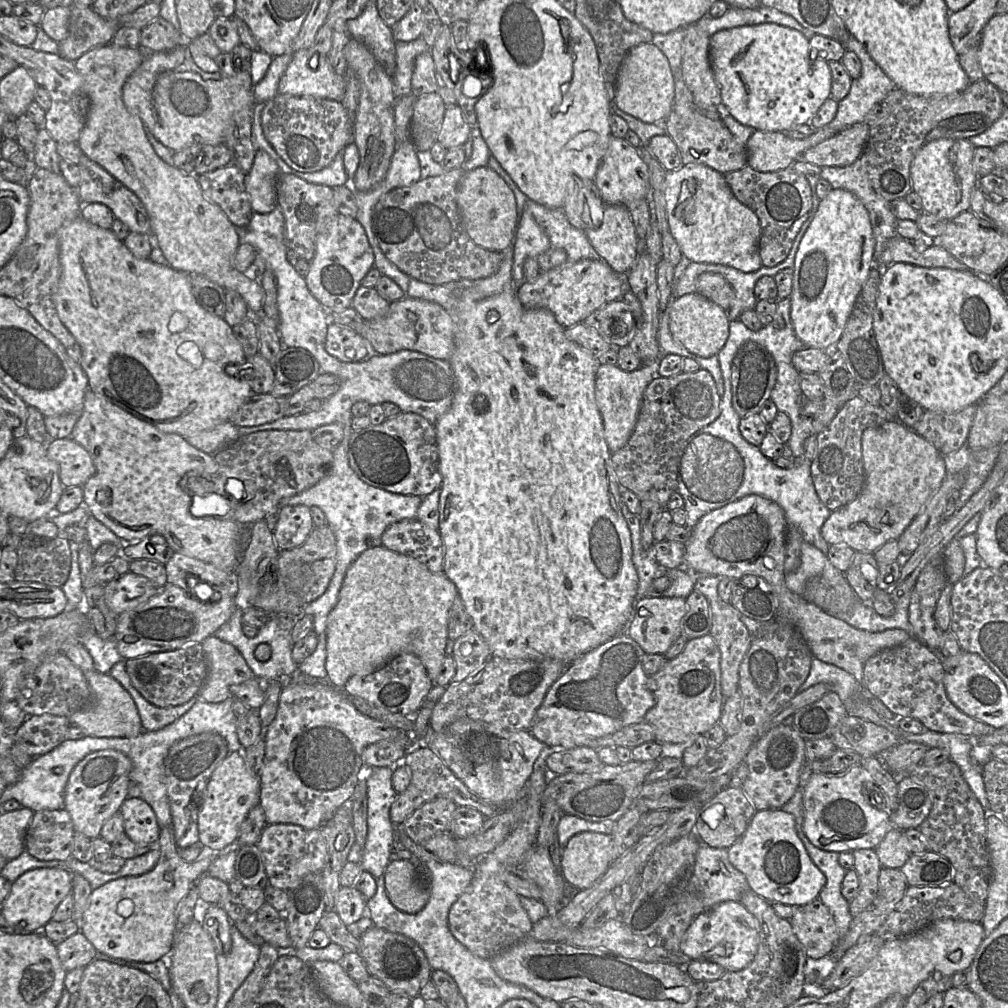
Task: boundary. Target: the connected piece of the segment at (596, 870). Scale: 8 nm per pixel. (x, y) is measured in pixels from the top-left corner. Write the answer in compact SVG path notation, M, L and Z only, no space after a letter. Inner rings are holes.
M582 832L569 839L563 848L560 870L566 883L577 890L592 887L617 859L611 835Z

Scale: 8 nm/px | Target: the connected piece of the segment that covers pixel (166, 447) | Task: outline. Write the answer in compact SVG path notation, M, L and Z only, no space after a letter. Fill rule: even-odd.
M91 389L85 393L83 409L70 438L89 452L95 466L95 473L82 486L83 505L124 543L161 534L174 552L227 572L236 571L245 526L230 519L197 517L190 510L194 494L187 488L186 479L190 476L212 480L218 471L213 455L197 449L178 434L160 431ZM100 490L110 490L110 504L102 505L96 500Z

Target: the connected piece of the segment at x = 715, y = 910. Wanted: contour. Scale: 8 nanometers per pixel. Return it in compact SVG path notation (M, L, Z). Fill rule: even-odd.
M728 900L706 909L692 921L681 940L680 951L688 960L709 961L720 965L726 972L736 972L750 965L758 951L759 942L757 919L739 901Z

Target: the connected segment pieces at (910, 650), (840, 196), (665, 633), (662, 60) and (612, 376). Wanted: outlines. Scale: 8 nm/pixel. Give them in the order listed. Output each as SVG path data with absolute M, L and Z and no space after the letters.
M917 638L880 651L864 664L862 685L899 718L919 720L927 730L969 738L992 734L996 728L958 709L948 698L941 659Z
M847 190L829 191L801 239L793 267L790 316L805 347L824 350L830 357L837 352L834 347L874 266L874 249L869 215L862 202Z
M644 597L635 603L628 633L646 654L661 654L682 634L686 598Z
M652 42L639 44L626 54L617 73L613 103L625 113L648 124L663 123L672 112L673 74L667 57Z
M646 363L632 372L622 370L617 364L601 364L595 373L595 400L603 420L604 437L612 452L622 448L635 426L643 394L649 383L658 375L658 364Z

